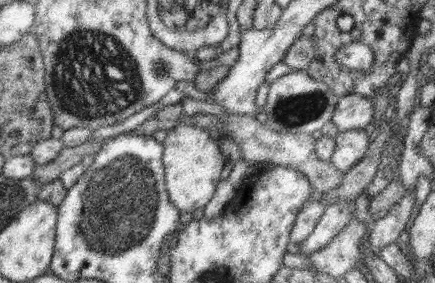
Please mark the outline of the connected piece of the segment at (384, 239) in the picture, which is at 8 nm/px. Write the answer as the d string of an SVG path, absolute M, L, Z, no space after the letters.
M416 186L406 192L397 205L394 205L384 217L376 220L374 230L369 237L371 249L375 255L379 256L382 247L395 242L406 227L406 223L410 221L411 209L417 203L415 191Z

